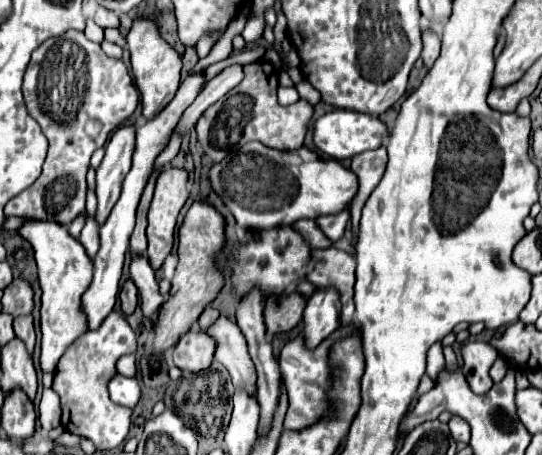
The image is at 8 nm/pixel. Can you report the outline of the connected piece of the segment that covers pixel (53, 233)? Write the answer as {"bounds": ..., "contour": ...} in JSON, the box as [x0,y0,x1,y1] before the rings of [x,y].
{"bounds":[18,219,92,373],"contour":[[[28,219],[18,227],[18,235],[24,237],[32,249],[34,249],[34,259],[38,265],[38,281],[42,289],[42,307],[40,307],[40,331],[42,331],[42,357],[40,365],[44,373],[52,373],[56,369],[56,363],[64,355],[66,347],[76,341],[80,335],[86,333],[86,317],[80,309],[80,297],[88,289],[90,279],[92,279],[92,259],[86,255],[86,249],[82,247],[80,241],[76,241],[70,233],[68,227],[54,223],[54,221],[42,221],[42,219]]]}

